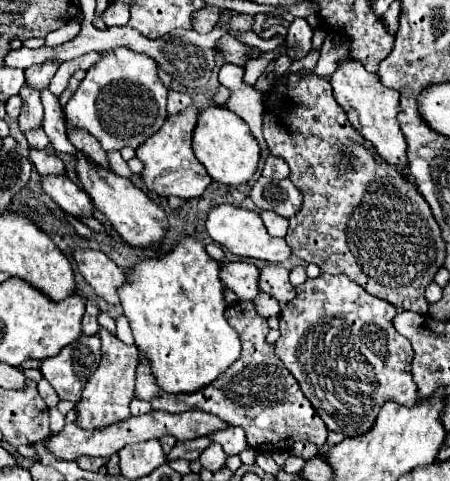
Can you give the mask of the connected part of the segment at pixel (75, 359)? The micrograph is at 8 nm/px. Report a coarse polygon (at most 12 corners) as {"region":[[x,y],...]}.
{"region":[[81,336],[39,370],[77,404],[101,360],[99,336]]}

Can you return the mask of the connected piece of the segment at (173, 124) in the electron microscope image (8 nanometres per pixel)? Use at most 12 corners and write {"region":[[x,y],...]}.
{"region":[[189,106],[137,148],[147,190],[199,198],[211,176],[191,136]]}

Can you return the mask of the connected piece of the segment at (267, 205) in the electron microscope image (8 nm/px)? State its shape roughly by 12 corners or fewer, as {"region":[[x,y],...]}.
{"region":[[293,182],[255,184],[249,198],[259,210],[285,218],[299,212],[303,194]]}

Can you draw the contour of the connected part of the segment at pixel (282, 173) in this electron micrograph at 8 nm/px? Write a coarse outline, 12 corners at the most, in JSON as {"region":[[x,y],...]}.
{"region":[[269,156],[263,166],[267,178],[287,178],[289,166],[277,156]]}

